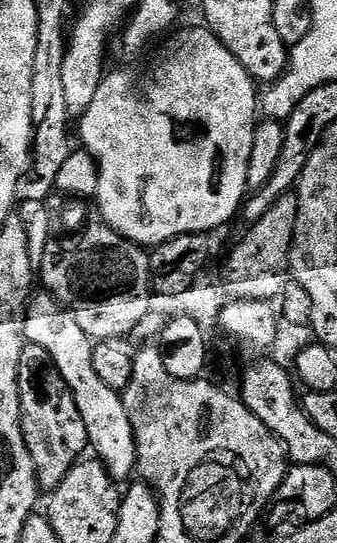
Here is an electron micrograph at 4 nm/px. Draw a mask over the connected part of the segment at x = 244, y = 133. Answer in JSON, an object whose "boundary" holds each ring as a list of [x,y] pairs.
{"boundary":[[[198,24],[198,26],[191,27],[190,30],[180,30],[178,29],[168,39],[170,42],[166,44],[161,59],[146,74],[140,74],[137,70],[110,69],[99,84],[99,92],[95,92],[95,100],[91,100],[91,106],[79,119],[79,126],[81,126],[80,145],[88,150],[92,158],[97,159],[99,188],[97,189],[95,205],[101,209],[100,217],[116,234],[122,234],[129,241],[136,242],[142,248],[152,248],[184,234],[209,234],[214,232],[213,230],[219,229],[220,226],[227,225],[236,214],[238,217],[247,197],[245,189],[250,189],[251,186],[247,180],[247,172],[253,151],[255,131],[259,125],[258,87],[252,76],[243,68],[243,64],[239,64],[239,60],[235,60],[235,56],[231,56],[229,49],[204,25]]]}

